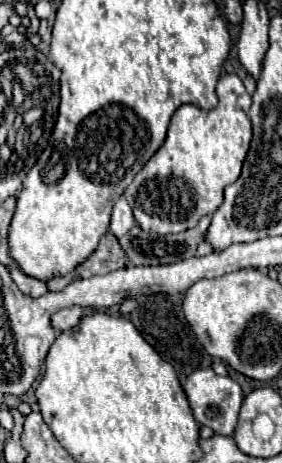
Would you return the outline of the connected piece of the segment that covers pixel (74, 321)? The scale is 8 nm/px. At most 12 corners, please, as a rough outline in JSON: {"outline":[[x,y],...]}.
{"outline":[[67,307],[51,317],[55,331],[69,331],[93,309]]}

